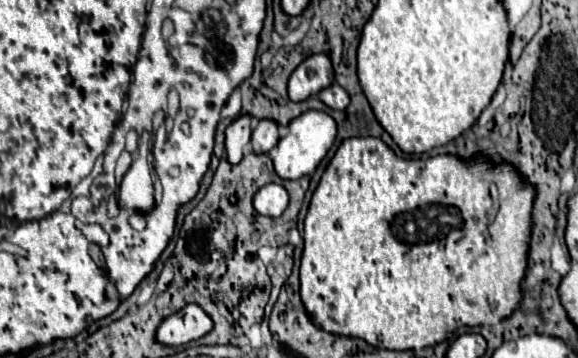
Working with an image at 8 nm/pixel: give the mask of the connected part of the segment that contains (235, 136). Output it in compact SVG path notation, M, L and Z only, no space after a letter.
M243 114L233 120L225 130L225 158L229 164L239 164L251 140L251 116Z

